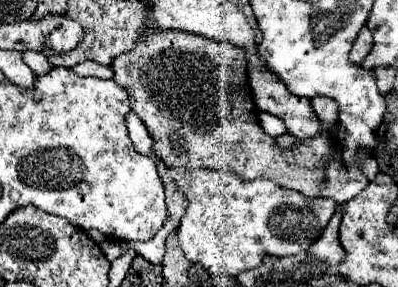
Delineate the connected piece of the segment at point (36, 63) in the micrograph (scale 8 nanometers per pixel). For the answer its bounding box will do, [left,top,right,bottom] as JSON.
[22,53,50,75]

